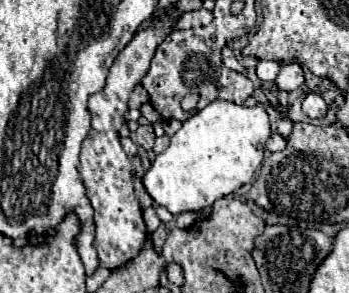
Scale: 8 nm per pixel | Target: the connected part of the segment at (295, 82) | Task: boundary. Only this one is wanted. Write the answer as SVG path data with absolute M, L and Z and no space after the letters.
M285 64L281 66L277 80L275 80L277 88L281 92L293 92L303 84L303 70L299 64Z

